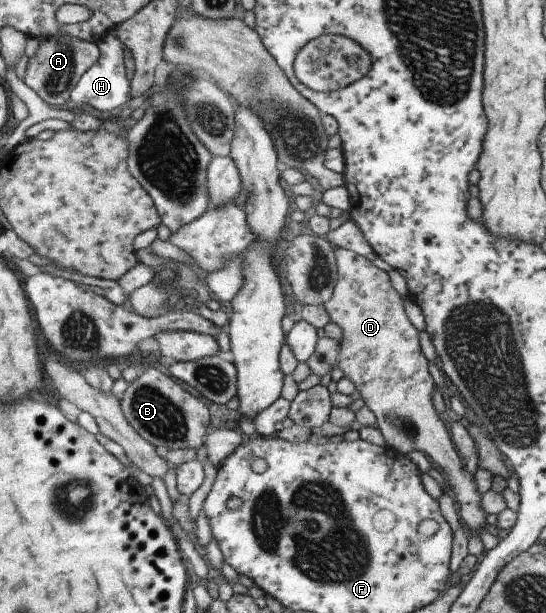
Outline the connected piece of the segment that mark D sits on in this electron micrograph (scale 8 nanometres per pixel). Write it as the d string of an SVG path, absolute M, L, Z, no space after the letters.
M339 247L333 248L333 256L335 257L337 282L333 294L328 301L322 304L322 307L330 322L335 323L342 333L338 340L340 351L336 366L343 376L354 385L365 407L373 413L376 428L381 433L386 446L406 456L411 451L420 451L421 454L427 455L435 465L441 467L442 475L448 486L448 494L456 504L456 514L468 535L467 554L480 558L485 548L481 539L481 531L486 524L486 514L479 507L481 496L475 489L474 477L465 471L464 463L433 407L432 397L439 380L428 372L427 359L423 357L421 347L419 347L419 332L405 315L403 299L391 287L387 273L377 269L369 259Z

